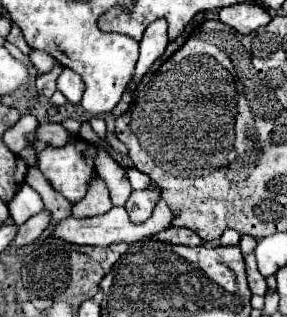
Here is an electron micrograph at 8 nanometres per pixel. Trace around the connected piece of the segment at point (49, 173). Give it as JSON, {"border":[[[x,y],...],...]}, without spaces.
{"border":[[[84,139],[68,143],[62,149],[44,149],[38,155],[38,163],[54,191],[64,195],[70,203],[78,203],[82,199],[88,181],[96,175],[94,147]]]}

